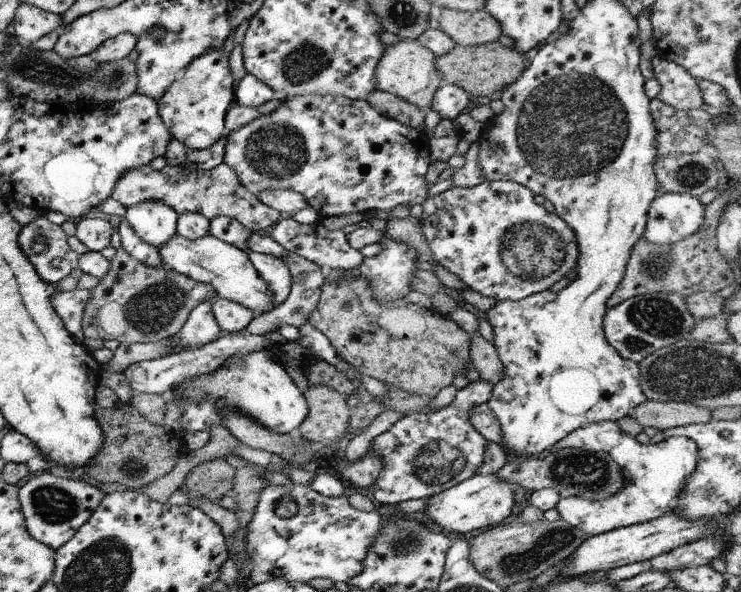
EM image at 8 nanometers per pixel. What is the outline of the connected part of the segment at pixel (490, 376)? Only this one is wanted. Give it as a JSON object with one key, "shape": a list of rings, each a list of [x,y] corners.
{"shape":[[[478,333],[471,336],[470,364],[481,381],[495,385],[501,380],[503,366],[499,361],[496,349],[486,342]]]}

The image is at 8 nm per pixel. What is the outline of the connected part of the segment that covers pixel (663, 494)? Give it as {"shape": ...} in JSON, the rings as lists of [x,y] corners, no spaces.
{"shape":[[[602,421],[577,428],[551,446],[552,452],[561,448],[577,447],[603,451],[619,466],[624,480],[621,491],[601,500],[589,500],[581,496],[559,498],[554,509],[567,525],[578,528],[585,536],[647,522],[665,513],[671,513],[677,494],[696,466],[696,445],[693,440],[682,437],[664,438],[658,444],[639,444],[626,436],[615,421]]]}

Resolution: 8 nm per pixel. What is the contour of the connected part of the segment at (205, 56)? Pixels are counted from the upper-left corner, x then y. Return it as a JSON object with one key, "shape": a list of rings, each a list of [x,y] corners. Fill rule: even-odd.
{"shape":[[[222,46],[216,49],[208,49],[198,58],[195,58],[179,74],[176,80],[173,80],[164,94],[156,101],[159,119],[163,122],[165,129],[169,132],[171,138],[181,142],[185,150],[205,149],[212,146],[223,134],[224,117],[227,110],[231,107],[234,100],[235,81],[231,72],[229,72],[229,55],[224,52]]]}

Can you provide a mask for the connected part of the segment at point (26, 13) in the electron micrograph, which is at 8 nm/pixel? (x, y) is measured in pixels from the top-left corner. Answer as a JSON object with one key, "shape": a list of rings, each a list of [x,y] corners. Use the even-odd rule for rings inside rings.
{"shape":[[[20,3],[13,21],[10,23],[9,32],[15,40],[31,46],[33,42],[36,42],[45,34],[50,34],[60,28],[61,24],[62,18],[58,15]]]}

